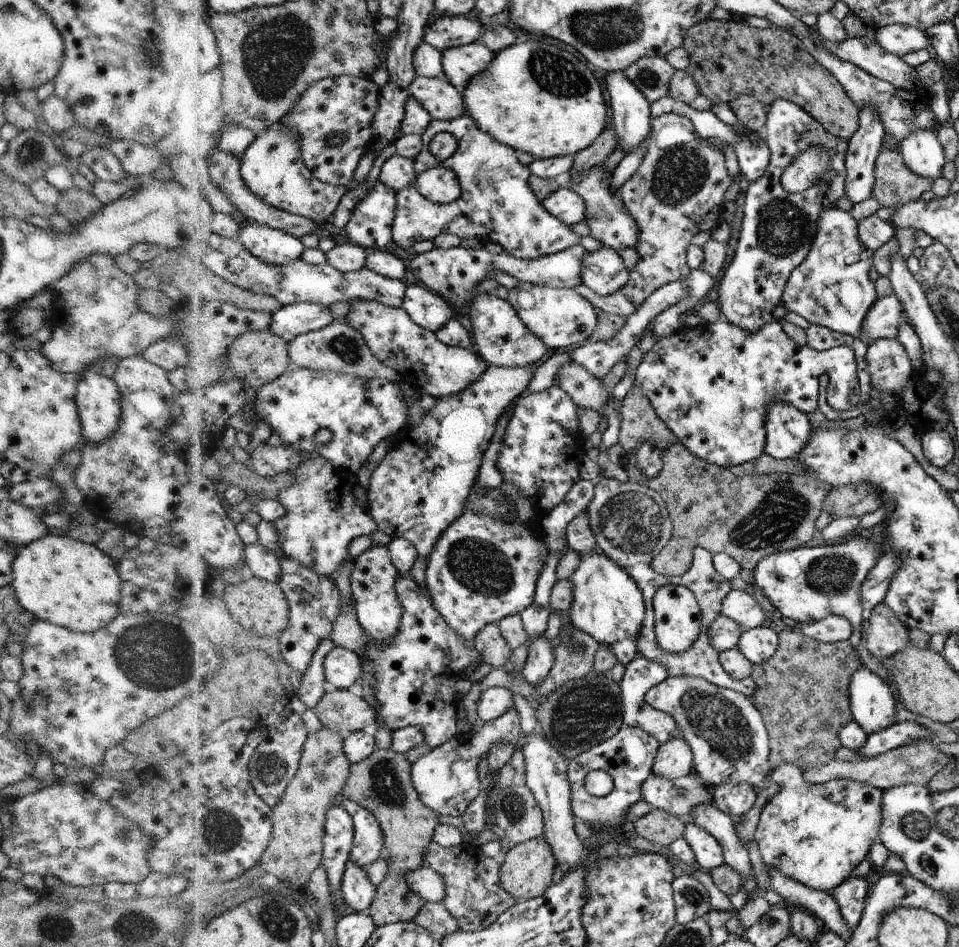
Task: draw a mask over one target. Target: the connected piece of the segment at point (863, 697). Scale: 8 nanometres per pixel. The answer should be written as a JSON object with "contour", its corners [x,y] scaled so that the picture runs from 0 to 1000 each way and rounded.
{"contour":[[[897,704],[887,716],[887,751],[904,776],[936,763],[934,742],[927,722],[905,705]]]}

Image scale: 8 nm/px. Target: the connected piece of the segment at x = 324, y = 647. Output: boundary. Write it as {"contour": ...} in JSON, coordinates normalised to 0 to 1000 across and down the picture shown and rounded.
{"contour":[[[346,674],[338,675],[334,681],[324,705],[320,707],[318,718],[311,734],[324,748],[330,749],[334,740],[345,730],[344,720],[339,709],[339,697],[342,691],[351,683]]]}

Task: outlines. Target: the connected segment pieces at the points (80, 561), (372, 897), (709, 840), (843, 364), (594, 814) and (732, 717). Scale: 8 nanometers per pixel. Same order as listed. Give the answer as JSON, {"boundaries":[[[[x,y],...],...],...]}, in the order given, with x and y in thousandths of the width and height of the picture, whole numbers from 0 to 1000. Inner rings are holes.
{"boundaries":[[[[48,564],[15,587],[14,615],[20,637],[40,655],[84,668],[95,668],[124,648],[126,617],[122,591],[100,576],[71,565]]],[[[367,906],[358,931],[358,950],[371,963],[385,963],[395,943],[395,936],[386,929],[382,916],[372,913]]],[[[724,868],[717,869],[712,884],[716,886],[722,898],[725,899],[727,914],[734,921],[739,921],[756,911],[754,892],[746,882],[734,876],[734,873],[728,872]]],[[[751,336],[747,340],[725,345],[712,343],[701,355],[685,358],[664,389],[661,409],[665,409],[677,420],[684,437],[707,460],[707,465],[713,467],[717,475],[722,475],[722,479],[739,489],[760,494],[795,482],[799,444],[805,426],[818,423],[840,438],[850,436],[854,431],[854,401],[865,389],[874,395],[876,391],[888,393],[893,424],[898,422],[895,382],[887,367],[868,366],[854,371],[842,363],[830,363],[809,337],[784,352]]],[[[650,765],[640,777],[594,803],[591,809],[591,820],[595,830],[595,854],[601,866],[617,871],[621,876],[628,876],[630,870],[642,872],[642,868],[649,866],[649,860],[653,860],[653,855],[661,847],[668,845],[669,830],[680,817],[687,787],[688,784],[684,778],[667,768]],[[618,813],[630,814],[638,820],[640,829],[634,841],[623,842],[611,836],[610,822]]],[[[697,714],[675,731],[674,738],[680,748],[704,759],[710,778],[724,793],[724,815],[737,833],[754,826],[778,825],[790,834],[799,817],[805,815],[800,767],[795,762],[795,752],[777,733],[747,724],[732,715]]]]}

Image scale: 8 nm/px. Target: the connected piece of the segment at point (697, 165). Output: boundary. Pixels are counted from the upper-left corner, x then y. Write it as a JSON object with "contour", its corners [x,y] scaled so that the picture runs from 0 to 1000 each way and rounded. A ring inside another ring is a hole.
{"contour":[[[705,119],[691,120],[683,125],[678,144],[676,159],[664,183],[644,200],[647,209],[653,215],[655,224],[662,229],[667,243],[666,258],[663,261],[667,275],[658,284],[658,296],[648,305],[649,310],[663,326],[689,302],[711,297],[721,288],[722,284],[715,279],[715,262],[728,245],[740,245],[749,237],[755,205],[763,194],[757,182],[755,163],[751,161],[753,156],[742,152],[742,146],[732,146],[721,126]]]}

